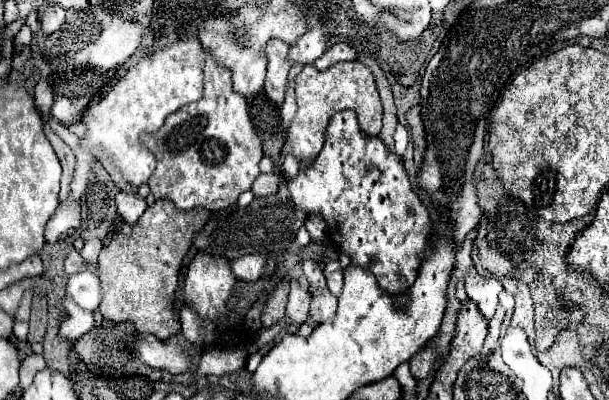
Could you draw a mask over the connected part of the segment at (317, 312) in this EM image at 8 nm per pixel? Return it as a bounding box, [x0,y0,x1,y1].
[310,290,338,324]

